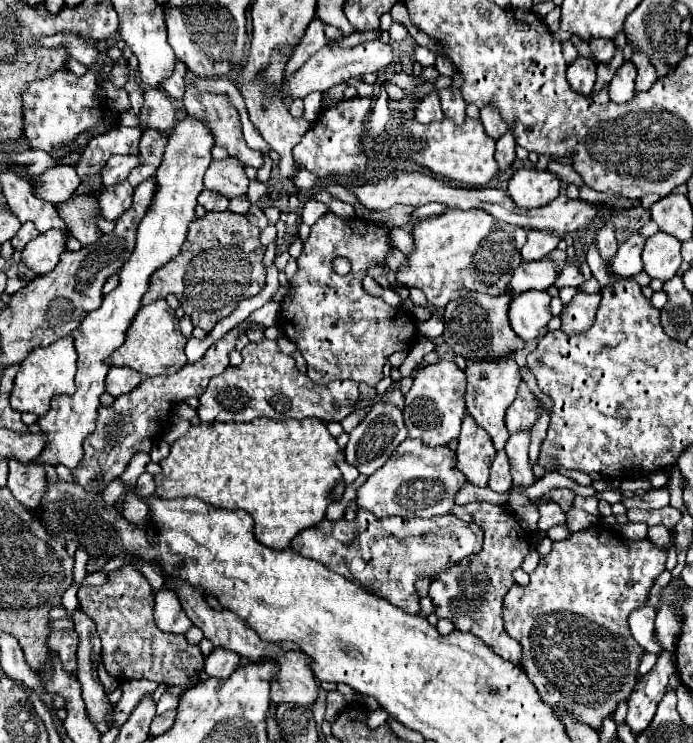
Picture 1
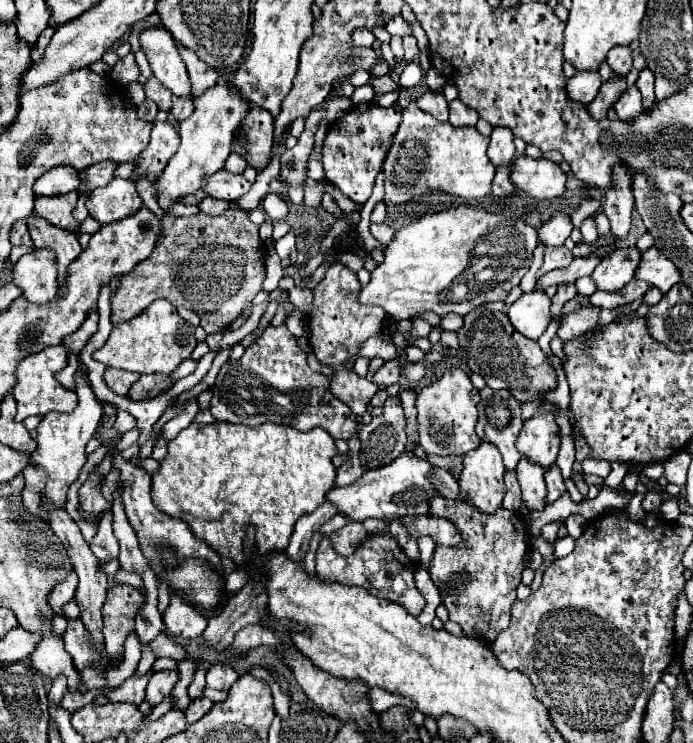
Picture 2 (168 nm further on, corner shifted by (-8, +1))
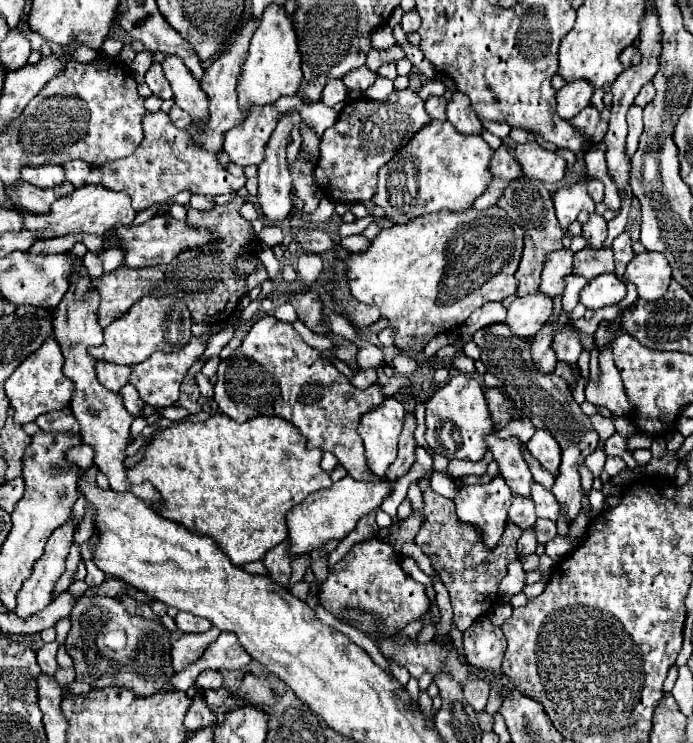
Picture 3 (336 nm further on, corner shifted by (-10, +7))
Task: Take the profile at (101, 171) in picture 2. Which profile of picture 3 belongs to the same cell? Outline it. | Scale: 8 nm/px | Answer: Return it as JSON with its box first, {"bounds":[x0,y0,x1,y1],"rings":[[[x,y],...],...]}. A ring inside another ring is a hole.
{"bounds":[62,160,92,188],"rings":[[[70,160],[68,164],[62,164],[66,168],[66,180],[74,184],[74,188],[82,188],[86,176],[90,174],[92,166],[84,160]]]}

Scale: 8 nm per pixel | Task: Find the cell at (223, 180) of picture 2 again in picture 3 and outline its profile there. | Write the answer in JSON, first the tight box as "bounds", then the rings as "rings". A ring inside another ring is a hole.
{"bounds":[100,110,246,212],"rings":[[[162,110],[144,114],[144,140],[132,156],[116,160],[112,164],[104,164],[100,168],[104,172],[102,184],[106,188],[126,192],[132,198],[132,206],[138,212],[152,204],[166,202],[182,190],[190,190],[190,194],[218,196],[238,192],[246,182],[244,176],[232,176],[226,168],[222,168],[216,156],[208,156],[208,152],[192,148],[192,144],[188,144],[186,130],[174,128],[170,116]]]}

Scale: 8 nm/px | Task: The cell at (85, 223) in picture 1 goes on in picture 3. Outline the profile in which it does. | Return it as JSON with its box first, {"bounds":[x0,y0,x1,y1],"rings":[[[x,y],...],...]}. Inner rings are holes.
{"bounds":[12,182,74,216],"rings":[[[20,182],[20,188],[12,192],[12,200],[16,200],[16,204],[26,212],[32,212],[34,216],[44,216],[46,212],[50,212],[50,206],[54,200],[68,196],[72,192],[74,192],[74,186],[70,182],[64,182],[60,184],[60,188],[50,188],[50,190],[40,190],[28,182]]]}

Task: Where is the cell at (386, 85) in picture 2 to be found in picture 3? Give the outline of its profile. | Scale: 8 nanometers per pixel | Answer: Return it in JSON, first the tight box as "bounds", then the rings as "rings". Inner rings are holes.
{"bounds":[344,66,378,90],"rings":[[[360,66],[358,70],[352,70],[348,72],[348,76],[344,76],[344,84],[348,86],[348,90],[354,90],[354,88],[360,88],[360,90],[366,90],[368,86],[372,86],[376,82],[378,74],[372,72],[368,66]]]}

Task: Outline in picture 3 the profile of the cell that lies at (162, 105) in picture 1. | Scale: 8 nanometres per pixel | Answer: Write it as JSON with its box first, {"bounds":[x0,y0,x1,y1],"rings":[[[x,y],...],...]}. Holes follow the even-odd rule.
{"bounds":[146,64,174,100],"rings":[[[152,64],[148,68],[148,72],[146,72],[146,84],[152,90],[152,94],[158,96],[158,98],[162,98],[162,100],[170,100],[174,96],[168,80],[164,78],[164,72],[162,72],[160,64]]]}

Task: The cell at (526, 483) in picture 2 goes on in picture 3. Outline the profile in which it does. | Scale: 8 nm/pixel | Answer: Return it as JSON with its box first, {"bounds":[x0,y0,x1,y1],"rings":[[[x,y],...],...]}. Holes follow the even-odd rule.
{"bounds":[532,482,560,520],"rings":[[[532,482],[532,498],[536,502],[536,516],[538,518],[548,518],[548,520],[556,520],[560,504],[556,500],[556,496],[552,496],[552,492],[548,488],[544,488],[538,482]]]}

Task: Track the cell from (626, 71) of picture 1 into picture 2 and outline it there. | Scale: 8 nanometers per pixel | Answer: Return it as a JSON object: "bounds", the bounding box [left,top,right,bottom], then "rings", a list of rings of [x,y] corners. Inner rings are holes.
{"bounds":[614,86,644,122],"rings":[[[636,86],[628,88],[628,90],[618,98],[614,110],[616,110],[616,116],[618,116],[622,122],[628,122],[628,120],[632,122],[638,114],[642,114],[642,110],[644,110],[644,108],[642,108],[642,98],[640,98]]]}

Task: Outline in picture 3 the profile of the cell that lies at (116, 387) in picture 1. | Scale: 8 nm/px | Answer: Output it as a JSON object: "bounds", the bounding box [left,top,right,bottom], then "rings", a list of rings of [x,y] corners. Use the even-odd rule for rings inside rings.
{"bounds":[96,362,132,392],"rings":[[[96,362],[96,374],[98,374],[98,380],[104,388],[118,392],[124,384],[128,384],[132,368],[110,364],[110,362]]]}

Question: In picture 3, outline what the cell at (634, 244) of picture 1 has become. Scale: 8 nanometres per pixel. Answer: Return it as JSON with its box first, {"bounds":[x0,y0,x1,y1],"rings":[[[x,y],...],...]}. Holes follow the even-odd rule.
{"bounds":[580,272,626,310],"rings":[[[614,272],[600,274],[592,278],[580,292],[580,302],[586,308],[598,310],[602,306],[612,306],[626,296],[626,286],[616,278]]]}

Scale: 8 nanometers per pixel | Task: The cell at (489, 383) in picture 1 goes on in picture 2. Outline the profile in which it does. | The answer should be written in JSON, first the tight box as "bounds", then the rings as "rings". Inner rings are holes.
{"bounds":[476,388,522,472],"rings":[[[484,388],[480,390],[480,396],[476,434],[480,440],[494,444],[504,458],[506,470],[514,472],[522,458],[514,446],[518,430],[522,430],[520,404],[508,390]]]}

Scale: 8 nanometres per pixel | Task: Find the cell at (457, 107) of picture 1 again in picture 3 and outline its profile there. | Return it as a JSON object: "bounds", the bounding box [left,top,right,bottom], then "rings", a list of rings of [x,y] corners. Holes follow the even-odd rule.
{"bounds":[446,92,482,134],"rings":[[[454,92],[452,100],[448,102],[446,114],[448,114],[448,120],[454,124],[454,128],[460,134],[480,134],[482,132],[482,122],[472,110],[468,96],[464,96],[462,92]]]}

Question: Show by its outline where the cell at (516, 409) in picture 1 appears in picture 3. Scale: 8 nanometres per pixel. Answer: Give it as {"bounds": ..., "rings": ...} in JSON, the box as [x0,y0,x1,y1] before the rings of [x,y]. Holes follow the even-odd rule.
{"bounds":[526,428,560,476],"rings":[[[538,428],[534,436],[526,442],[526,448],[542,464],[542,468],[554,472],[556,476],[556,468],[560,466],[560,446],[546,428]]]}

